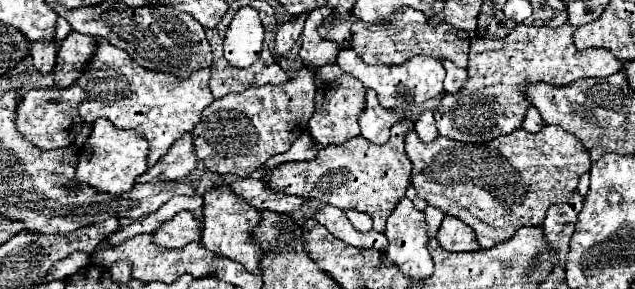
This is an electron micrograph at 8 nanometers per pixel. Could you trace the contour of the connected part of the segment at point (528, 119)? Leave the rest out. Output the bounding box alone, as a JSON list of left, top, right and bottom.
[523,106,543,132]

